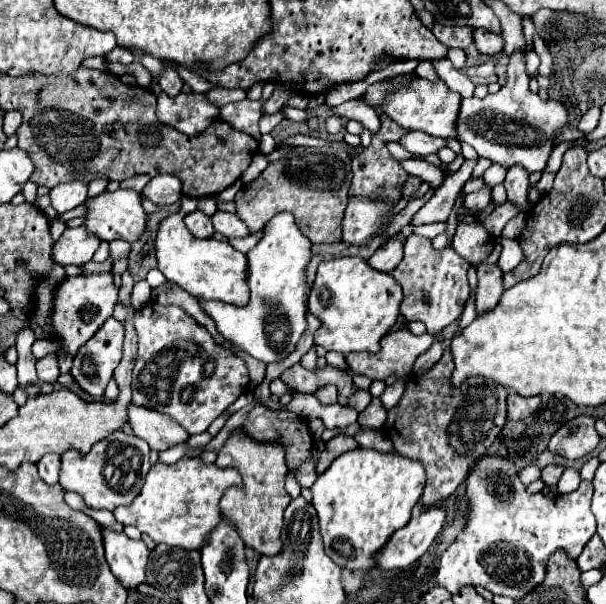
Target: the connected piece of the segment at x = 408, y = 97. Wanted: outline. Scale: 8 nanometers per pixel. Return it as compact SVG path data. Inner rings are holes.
M416 77L414 81L400 87L400 91L394 91L386 99L386 103L382 105L382 113L386 113L398 125L410 131L424 131L428 135L444 137L444 139L458 139L456 121L458 121L460 101L462 101L462 95L450 91L444 81L428 81L428 79Z

